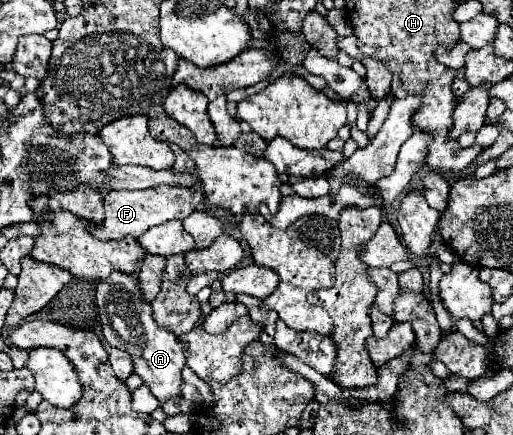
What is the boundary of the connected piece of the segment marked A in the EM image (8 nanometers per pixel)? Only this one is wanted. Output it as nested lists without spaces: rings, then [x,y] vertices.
[[[113,272],[105,282],[97,282],[97,306],[103,326],[103,336],[109,346],[125,350],[135,362],[135,374],[143,378],[159,402],[177,400],[181,394],[181,370],[185,366],[185,344],[163,326],[153,322],[153,308],[141,298],[141,288],[135,274]]]

